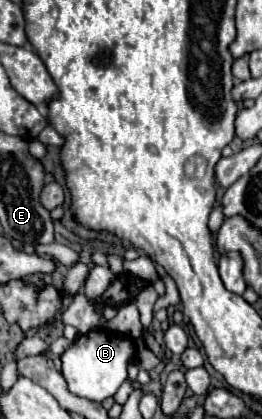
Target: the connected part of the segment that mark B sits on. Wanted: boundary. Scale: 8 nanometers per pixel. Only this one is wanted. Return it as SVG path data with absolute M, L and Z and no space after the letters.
M92 330L82 334L64 354L62 354L62 376L68 384L68 390L74 396L102 402L116 394L120 384L128 378L128 364L134 360L136 348L130 338L110 332L110 330Z

